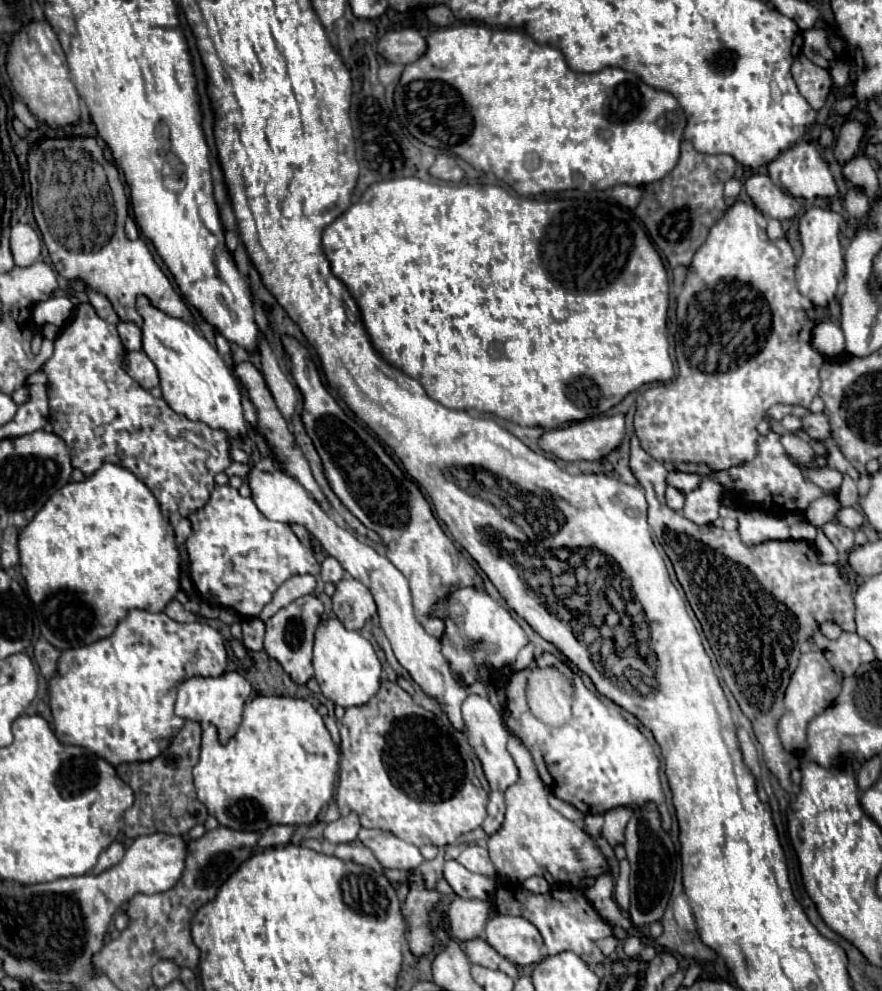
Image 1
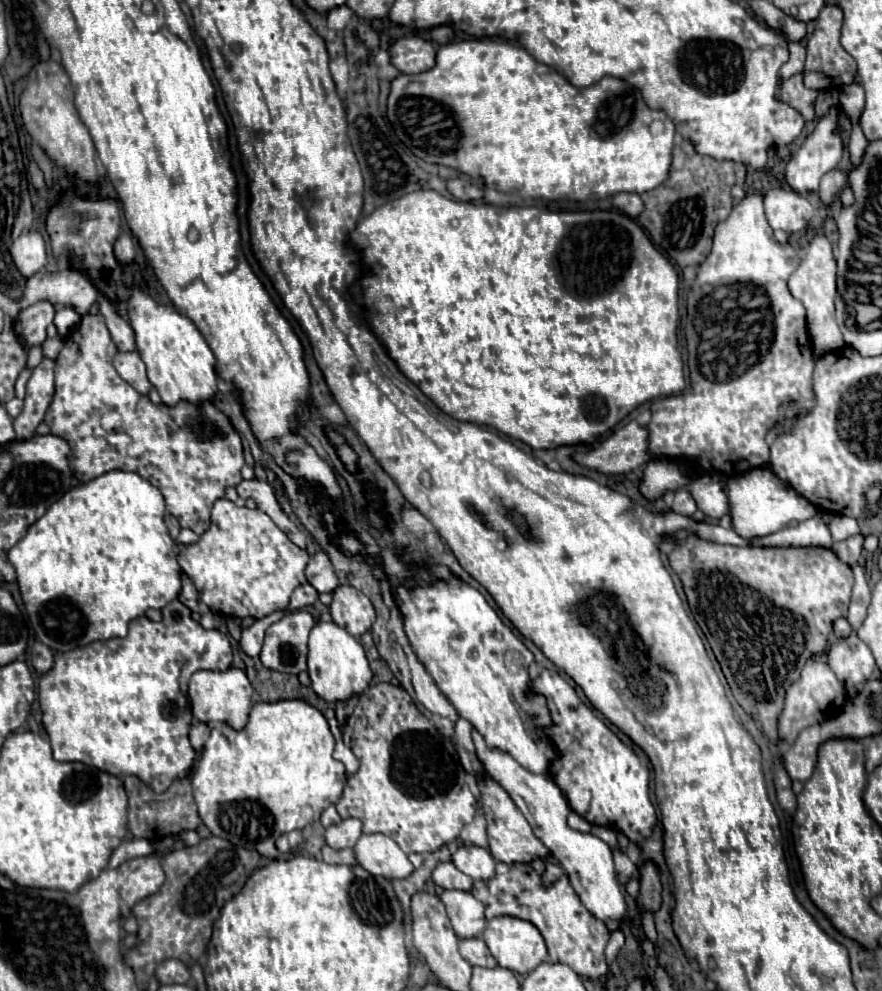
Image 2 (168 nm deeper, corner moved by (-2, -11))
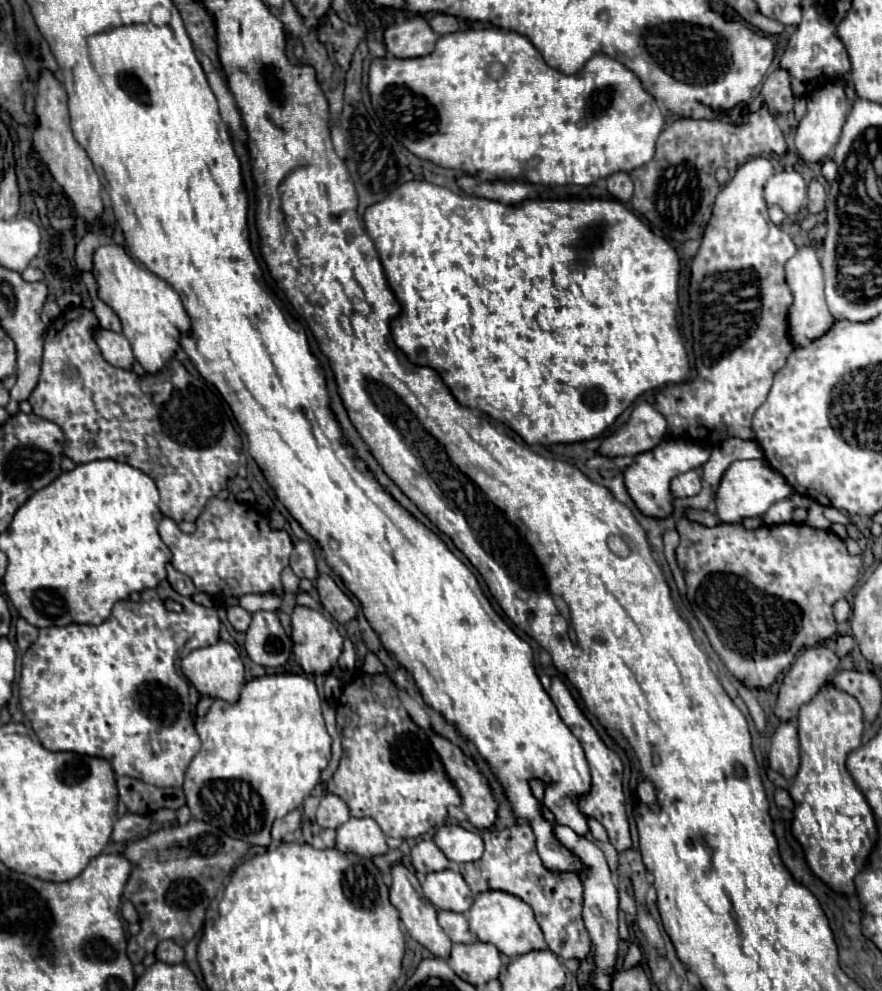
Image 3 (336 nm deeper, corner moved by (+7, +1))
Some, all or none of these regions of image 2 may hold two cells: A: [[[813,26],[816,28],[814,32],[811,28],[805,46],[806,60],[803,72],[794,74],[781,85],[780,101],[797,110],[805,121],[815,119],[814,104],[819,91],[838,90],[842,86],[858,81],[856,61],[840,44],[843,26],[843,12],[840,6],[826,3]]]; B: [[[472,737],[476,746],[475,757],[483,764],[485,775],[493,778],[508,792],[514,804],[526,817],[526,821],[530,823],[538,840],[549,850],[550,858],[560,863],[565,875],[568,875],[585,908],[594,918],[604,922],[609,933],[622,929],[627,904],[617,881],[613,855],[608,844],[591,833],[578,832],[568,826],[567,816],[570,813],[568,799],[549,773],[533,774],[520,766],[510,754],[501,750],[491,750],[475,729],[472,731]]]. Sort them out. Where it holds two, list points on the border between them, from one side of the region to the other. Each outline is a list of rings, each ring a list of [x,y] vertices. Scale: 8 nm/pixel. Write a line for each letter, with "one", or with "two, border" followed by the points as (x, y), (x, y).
A: two, border (802, 73), (803, 83), (807, 87), (818, 91)
B: one

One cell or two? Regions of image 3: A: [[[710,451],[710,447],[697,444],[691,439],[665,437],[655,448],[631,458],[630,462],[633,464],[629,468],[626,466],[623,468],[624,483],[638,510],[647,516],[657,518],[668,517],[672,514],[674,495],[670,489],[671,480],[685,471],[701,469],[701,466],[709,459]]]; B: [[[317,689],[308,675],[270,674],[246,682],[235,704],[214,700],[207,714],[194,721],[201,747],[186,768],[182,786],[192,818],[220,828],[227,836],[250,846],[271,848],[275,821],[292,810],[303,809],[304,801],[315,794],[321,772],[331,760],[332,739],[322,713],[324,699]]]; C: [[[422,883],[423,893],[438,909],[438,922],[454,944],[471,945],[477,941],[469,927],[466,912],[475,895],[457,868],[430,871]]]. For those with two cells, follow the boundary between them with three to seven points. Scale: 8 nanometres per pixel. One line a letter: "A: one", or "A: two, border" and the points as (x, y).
A: one
B: one
C: two, border (438, 911), (448, 910), (465, 913)

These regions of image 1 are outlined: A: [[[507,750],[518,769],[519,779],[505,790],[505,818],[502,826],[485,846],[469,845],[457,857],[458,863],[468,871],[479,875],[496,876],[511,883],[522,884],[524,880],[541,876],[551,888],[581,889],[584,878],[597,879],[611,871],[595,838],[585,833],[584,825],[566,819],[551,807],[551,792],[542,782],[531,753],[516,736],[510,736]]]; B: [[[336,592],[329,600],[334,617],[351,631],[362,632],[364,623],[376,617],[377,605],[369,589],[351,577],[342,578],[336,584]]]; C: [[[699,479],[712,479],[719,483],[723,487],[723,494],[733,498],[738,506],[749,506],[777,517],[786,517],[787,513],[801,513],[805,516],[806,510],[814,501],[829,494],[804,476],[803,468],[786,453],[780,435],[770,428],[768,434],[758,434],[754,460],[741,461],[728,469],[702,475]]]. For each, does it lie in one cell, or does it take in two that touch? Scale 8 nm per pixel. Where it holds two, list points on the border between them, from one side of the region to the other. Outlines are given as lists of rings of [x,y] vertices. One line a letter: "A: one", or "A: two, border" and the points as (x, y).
A: two, border (485, 845), (491, 860), (495, 875)
B: one
C: one

